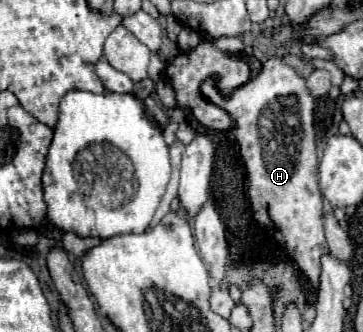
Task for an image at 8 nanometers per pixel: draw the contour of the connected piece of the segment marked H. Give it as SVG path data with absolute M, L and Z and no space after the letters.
M271 58L265 62L257 78L235 88L227 98L215 82L213 76L207 78L201 92L235 122L235 138L249 176L253 218L283 244L309 284L317 288L319 260L323 252L329 252L329 246L323 232L323 196L317 186L317 146L313 128L315 100L307 92L305 78L283 64L281 58Z

